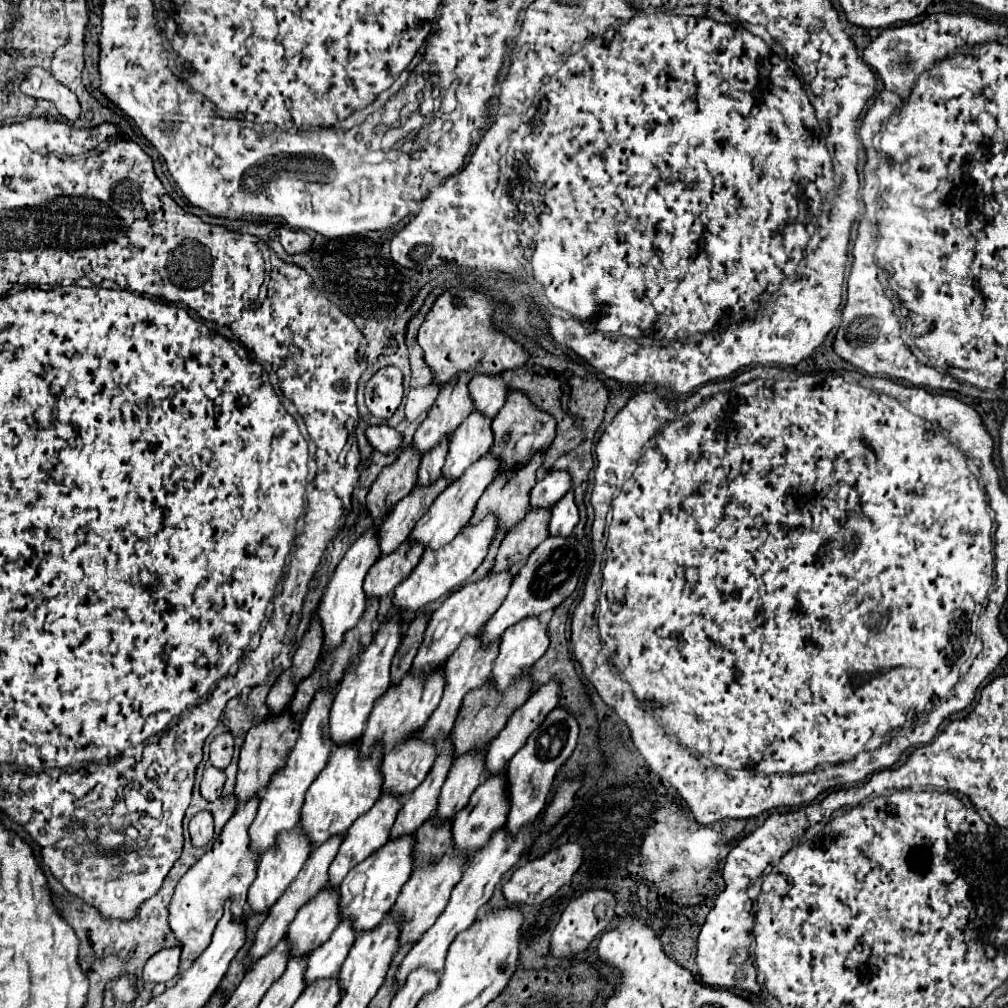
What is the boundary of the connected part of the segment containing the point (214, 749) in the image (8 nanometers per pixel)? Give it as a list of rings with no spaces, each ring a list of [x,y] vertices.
[[[228,732],[216,736],[214,742],[210,744],[210,762],[212,762],[212,766],[218,768],[218,770],[226,770],[226,766],[232,760],[232,750],[234,750],[234,740]]]

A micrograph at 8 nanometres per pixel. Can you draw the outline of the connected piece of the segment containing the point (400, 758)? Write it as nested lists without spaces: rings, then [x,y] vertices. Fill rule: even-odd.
[[[416,738],[394,750],[392,754],[384,754],[380,764],[382,774],[382,794],[412,794],[416,786],[424,782],[430,768],[436,760],[434,746],[420,746]]]

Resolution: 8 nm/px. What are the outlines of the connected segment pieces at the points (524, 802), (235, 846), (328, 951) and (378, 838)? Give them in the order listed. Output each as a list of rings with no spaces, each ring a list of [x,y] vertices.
[[[554,708],[548,718],[540,724],[538,730],[534,730],[528,738],[528,742],[516,752],[516,756],[506,766],[506,792],[510,802],[510,812],[506,820],[506,830],[516,836],[520,828],[534,822],[540,810],[546,806],[548,792],[552,788],[552,780],[558,772],[558,768],[570,758],[570,754],[576,748],[578,738],[578,724],[576,720],[560,708]]]
[[[252,798],[244,806],[238,806],[238,812],[234,814],[232,820],[228,820],[228,826],[222,828],[212,848],[178,880],[170,902],[168,924],[174,938],[182,942],[180,960],[188,960],[190,954],[198,958],[206,950],[218,920],[224,914],[222,906],[228,898],[232,900],[232,908],[230,908],[232,916],[236,920],[242,916],[246,894],[256,878],[256,866],[258,866],[258,862],[252,862],[252,858],[248,858],[248,826],[256,816],[256,808],[258,808],[258,798]]]
[[[340,922],[340,926],[336,926],[336,930],[332,932],[332,938],[324,946],[320,946],[320,950],[316,950],[308,956],[308,966],[304,972],[306,986],[312,986],[318,980],[328,980],[328,978],[336,976],[352,948],[354,940],[356,940],[356,936],[352,934],[352,930],[348,930],[348,926],[344,926],[344,922]]]
[[[378,798],[376,806],[372,806],[372,810],[368,810],[368,814],[364,814],[364,818],[358,818],[358,822],[354,822],[352,830],[348,830],[348,834],[344,834],[340,850],[330,864],[328,888],[338,888],[340,882],[346,878],[346,874],[356,864],[360,864],[364,858],[368,858],[368,854],[374,854],[376,850],[380,850],[388,842],[388,832],[390,832],[394,820],[396,820],[398,810],[400,810],[400,804],[398,804],[396,798]]]

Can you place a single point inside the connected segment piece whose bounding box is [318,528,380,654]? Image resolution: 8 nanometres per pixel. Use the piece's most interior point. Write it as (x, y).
(344, 602)

